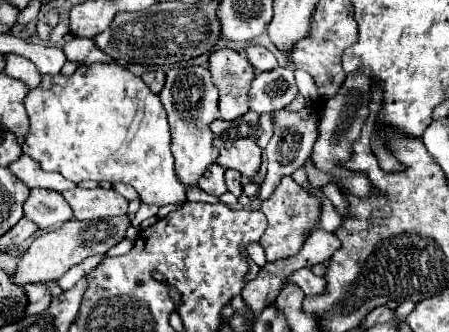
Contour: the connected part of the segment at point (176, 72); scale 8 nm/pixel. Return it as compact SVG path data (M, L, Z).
M175 66L167 72L165 86L159 94L163 108L167 110L171 126L171 152L175 156L175 174L185 186L197 186L205 168L217 162L217 148L213 146L211 122L217 120L217 88L211 74L203 66Z

